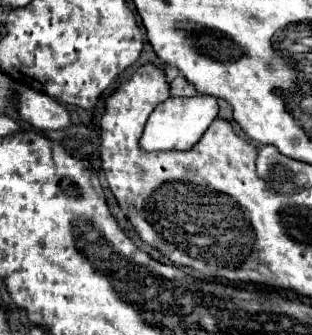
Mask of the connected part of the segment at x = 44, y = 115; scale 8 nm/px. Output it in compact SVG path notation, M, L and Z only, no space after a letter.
M18 86L16 108L20 116L36 130L64 130L72 124L70 114L62 104L58 104L48 94L26 86Z

